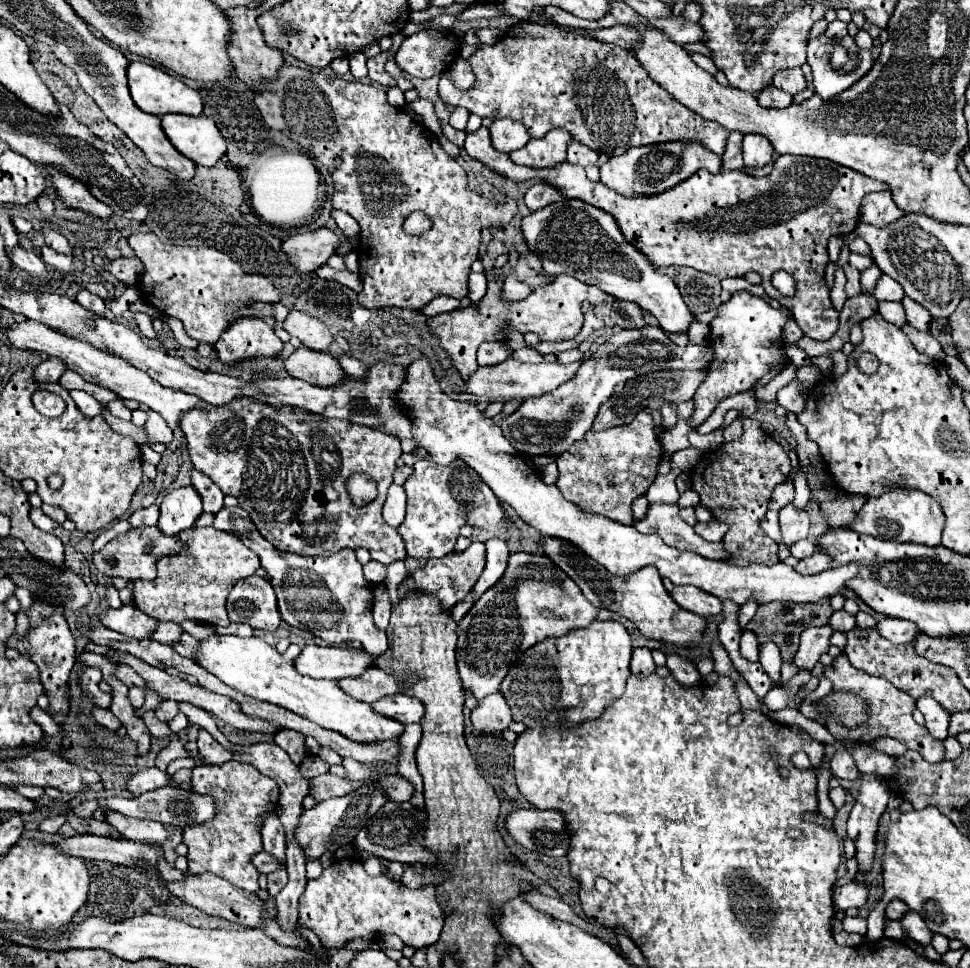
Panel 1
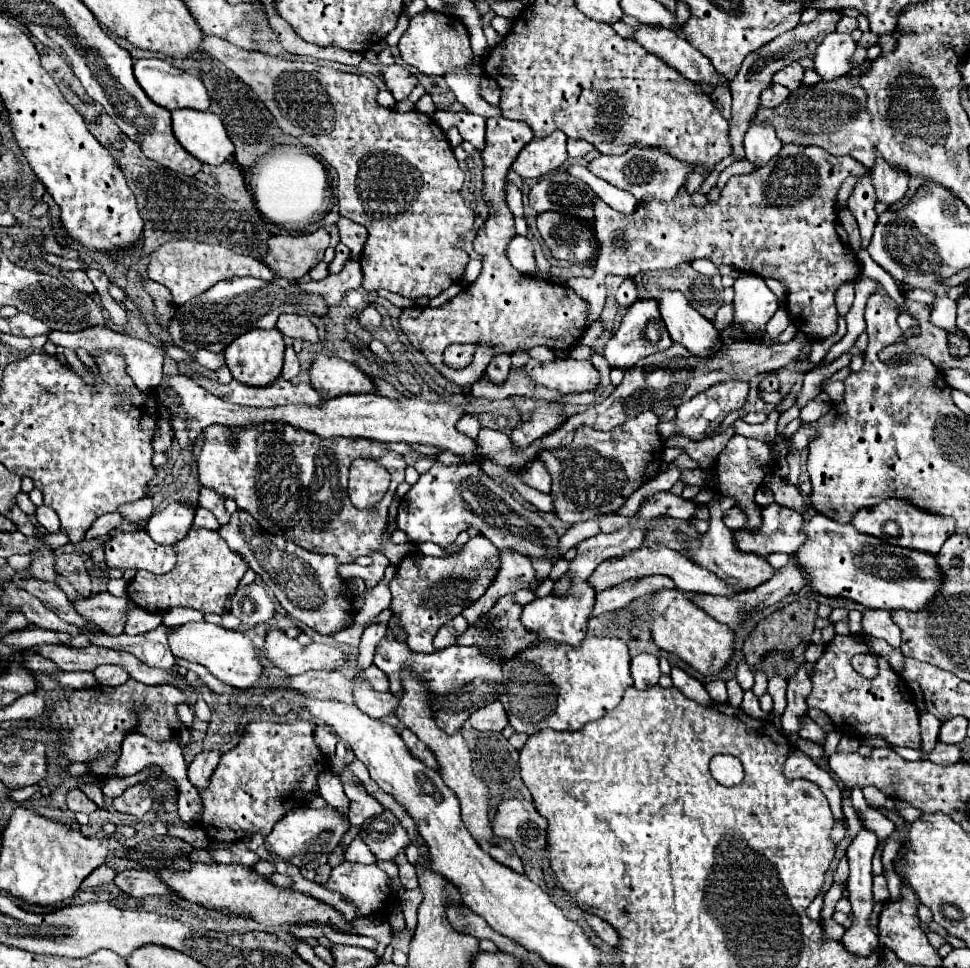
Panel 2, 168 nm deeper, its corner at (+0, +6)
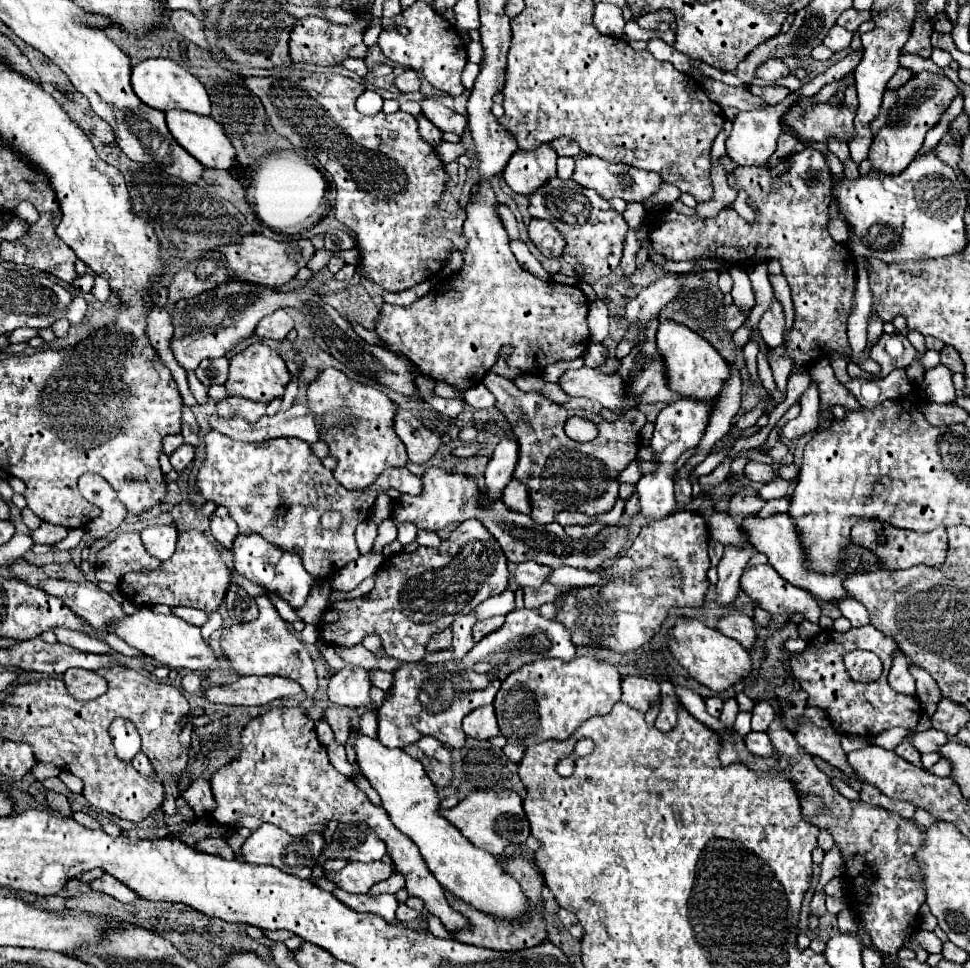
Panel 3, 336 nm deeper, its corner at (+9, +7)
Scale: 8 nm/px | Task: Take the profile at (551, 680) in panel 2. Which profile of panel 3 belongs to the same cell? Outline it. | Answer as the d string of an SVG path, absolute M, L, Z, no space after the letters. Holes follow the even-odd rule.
M574 657L570 663L562 663L558 659L540 659L524 665L522 669L506 677L494 699L494 709L496 709L500 733L506 737L506 741L512 745L528 747L548 739L564 741L590 717L608 715L612 711L612 705L618 701L620 701L620 675L614 665L596 661L592 657Z

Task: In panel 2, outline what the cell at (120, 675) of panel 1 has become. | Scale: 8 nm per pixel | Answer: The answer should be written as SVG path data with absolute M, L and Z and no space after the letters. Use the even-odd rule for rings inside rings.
M111 664L99 666L93 674L95 674L97 682L103 686L121 686L131 678L125 670L121 670L121 666L111 666Z

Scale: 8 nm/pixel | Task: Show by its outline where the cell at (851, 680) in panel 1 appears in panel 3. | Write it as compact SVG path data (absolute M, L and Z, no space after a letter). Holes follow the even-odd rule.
M872 625L864 627L852 627L846 633L820 633L814 639L808 641L806 649L802 653L790 653L788 663L792 669L792 675L800 681L800 687L808 693L808 705L824 709L830 719L834 729L852 733L852 735L862 735L862 737L876 737L876 733L892 729L892 727L906 727L914 729L920 721L920 701L916 695L902 695L894 691L888 685L888 673L894 661L894 655L898 653L896 641L892 637L880 633ZM856 649L866 649L872 651L880 657L884 671L878 681L872 683L858 683L850 679L850 675L844 671L844 655Z

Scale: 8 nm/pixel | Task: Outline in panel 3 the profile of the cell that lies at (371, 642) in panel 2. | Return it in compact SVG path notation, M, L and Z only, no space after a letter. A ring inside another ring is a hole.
M354 667L354 669L344 669L334 677L330 677L326 695L336 705L362 707L372 703L368 697L370 687L372 685L370 685L368 673L362 667Z

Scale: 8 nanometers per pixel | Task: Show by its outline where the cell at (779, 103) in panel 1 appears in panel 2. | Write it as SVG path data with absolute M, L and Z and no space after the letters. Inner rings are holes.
M771 84L767 90L761 92L761 106L763 108L775 108L789 96L789 90L781 84Z

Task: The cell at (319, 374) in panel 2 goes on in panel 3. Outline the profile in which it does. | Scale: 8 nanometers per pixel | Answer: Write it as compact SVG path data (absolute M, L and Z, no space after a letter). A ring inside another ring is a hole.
M326 369L308 385L308 407L316 415L318 423L322 423L324 415L340 409L348 409L348 413L352 413L352 425L332 425L332 429L324 429L324 425L320 425L320 441L328 445L330 455L336 459L332 473L342 487L350 491L366 489L384 469L406 465L406 447L394 431L396 405L382 391L356 383L338 369Z

